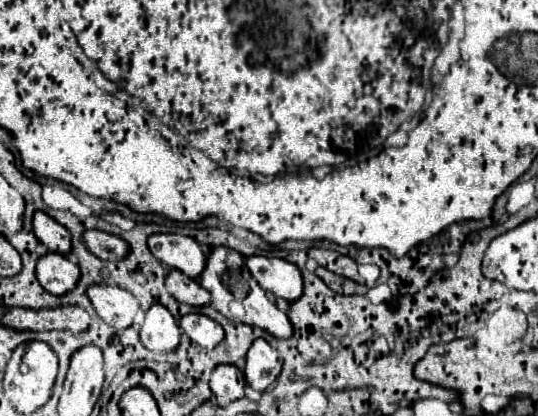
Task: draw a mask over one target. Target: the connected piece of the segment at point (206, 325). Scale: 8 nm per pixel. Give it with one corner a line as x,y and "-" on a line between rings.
189,313
185,315
181,321
179,321
181,329
189,335
189,339
205,349
213,349
217,347
225,333
223,333
223,327
219,323
215,323
213,319
209,319
207,315
201,315
201,313

